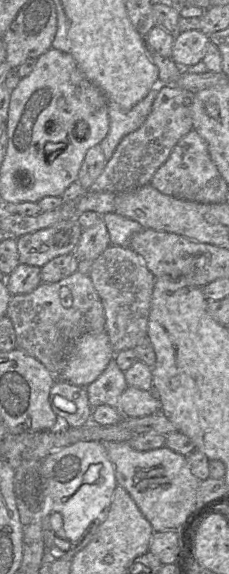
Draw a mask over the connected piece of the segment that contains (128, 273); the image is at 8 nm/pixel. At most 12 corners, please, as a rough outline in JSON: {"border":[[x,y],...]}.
{"border":[[110,245],[89,277],[114,352],[147,337],[154,275]]}

